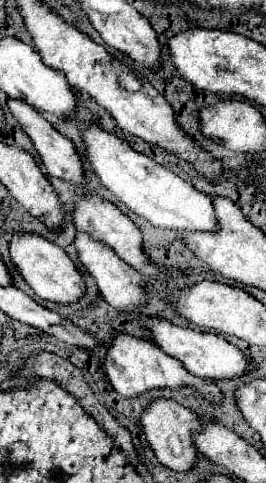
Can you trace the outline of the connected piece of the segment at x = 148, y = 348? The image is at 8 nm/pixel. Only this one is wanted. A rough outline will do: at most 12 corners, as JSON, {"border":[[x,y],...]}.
{"border":[[118,333],[104,363],[126,399],[150,389],[192,387],[210,403],[212,379],[184,371],[146,339]]}

